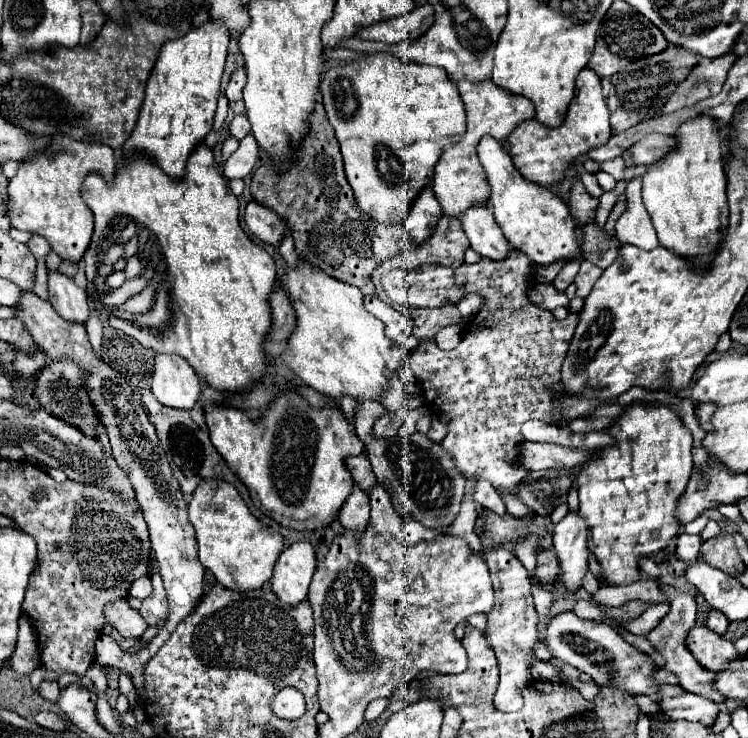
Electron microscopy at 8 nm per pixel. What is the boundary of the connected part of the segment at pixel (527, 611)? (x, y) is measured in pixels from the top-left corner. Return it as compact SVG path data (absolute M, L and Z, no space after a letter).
M493 549L487 553L487 567L491 571L491 581L495 589L493 613L489 613L487 617L487 641L497 655L501 671L493 703L499 711L511 713L523 707L521 691L533 681L529 673L529 653L533 651L533 645L541 639L541 633L531 597L531 575L515 557L515 553L507 549Z

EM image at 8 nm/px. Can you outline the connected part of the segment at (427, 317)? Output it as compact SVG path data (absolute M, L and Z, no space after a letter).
M405 305L405 307L399 307L399 311L415 319L415 337L419 337L421 341L435 339L435 335L443 327L461 323L461 315L455 305L441 305L435 309L417 309L417 307Z

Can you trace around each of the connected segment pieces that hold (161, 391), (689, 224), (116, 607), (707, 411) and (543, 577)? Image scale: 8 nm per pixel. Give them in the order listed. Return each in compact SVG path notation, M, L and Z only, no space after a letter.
M157 353L151 391L167 407L191 409L199 399L201 385L197 373L183 357Z
M697 115L697 117L681 123L673 137L677 141L675 149L671 149L663 159L655 161L651 165L651 171L645 171L645 175L641 177L643 203L645 203L645 209L651 215L659 243L665 245L667 249L675 251L677 255L685 255L687 259L695 261L697 267L703 269L703 267L707 267L711 253L717 249L717 245L721 241L719 229L727 227L727 217L729 217L727 197L725 197L727 179L725 179L725 173L723 173L719 129L717 129L717 123L711 115Z
M121 599L121 601L115 601L113 605L107 605L105 617L107 617L107 623L111 623L123 637L135 637L137 639L149 627L147 621L141 617L141 613L133 611L127 605L127 599Z
M699 405L697 407L697 421L699 421L699 425L705 431L711 429L711 415L713 415L713 411L715 411L715 405Z
M541 549L537 553L537 569L533 573L533 579L541 581L541 583L553 583L557 573L559 573L557 553L553 553L551 549Z

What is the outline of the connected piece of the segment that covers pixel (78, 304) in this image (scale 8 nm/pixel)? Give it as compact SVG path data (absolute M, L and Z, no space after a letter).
M49 271L49 301L57 313L75 323L85 323L89 317L87 293L79 289L71 277L59 271Z

